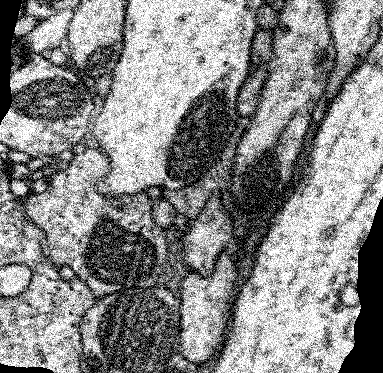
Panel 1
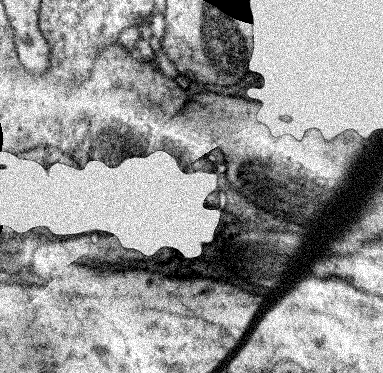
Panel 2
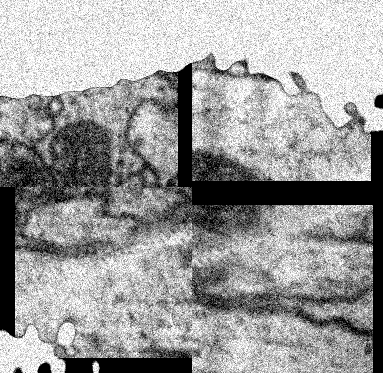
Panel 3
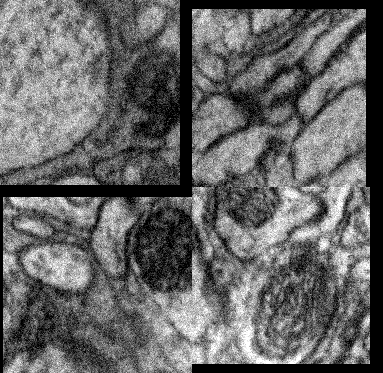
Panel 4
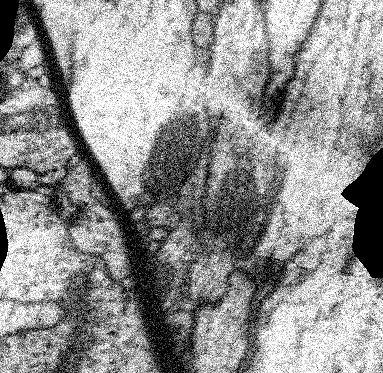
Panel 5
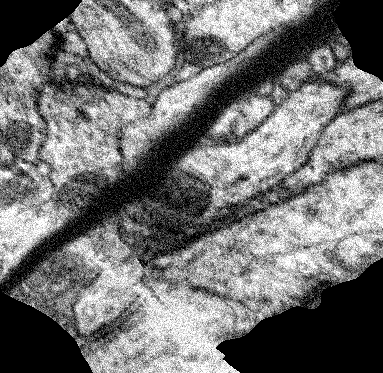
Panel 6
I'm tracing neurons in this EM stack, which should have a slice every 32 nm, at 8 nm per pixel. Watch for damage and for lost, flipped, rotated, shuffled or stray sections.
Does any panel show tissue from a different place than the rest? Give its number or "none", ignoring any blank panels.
4

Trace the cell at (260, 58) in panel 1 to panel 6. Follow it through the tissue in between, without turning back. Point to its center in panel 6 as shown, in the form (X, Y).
(293, 76)

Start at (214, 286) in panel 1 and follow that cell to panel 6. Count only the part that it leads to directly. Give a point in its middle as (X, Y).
(106, 299)

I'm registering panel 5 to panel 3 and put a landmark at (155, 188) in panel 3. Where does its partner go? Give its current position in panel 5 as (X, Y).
(169, 241)

